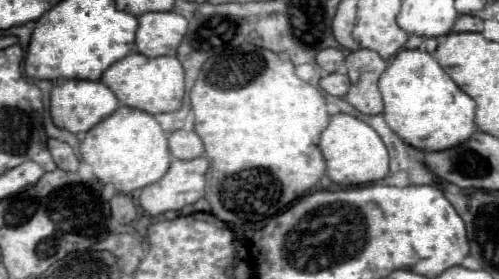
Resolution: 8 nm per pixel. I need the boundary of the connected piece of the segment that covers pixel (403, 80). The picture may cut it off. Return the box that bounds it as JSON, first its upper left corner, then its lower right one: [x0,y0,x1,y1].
[378,50,476,152]

